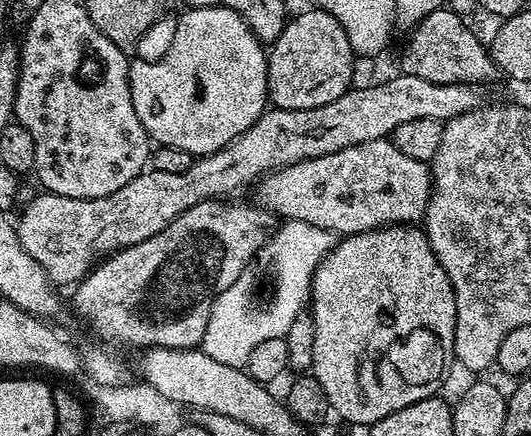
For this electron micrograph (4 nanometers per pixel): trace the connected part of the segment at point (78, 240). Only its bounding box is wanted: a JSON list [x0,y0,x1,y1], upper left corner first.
[16,73,478,285]

